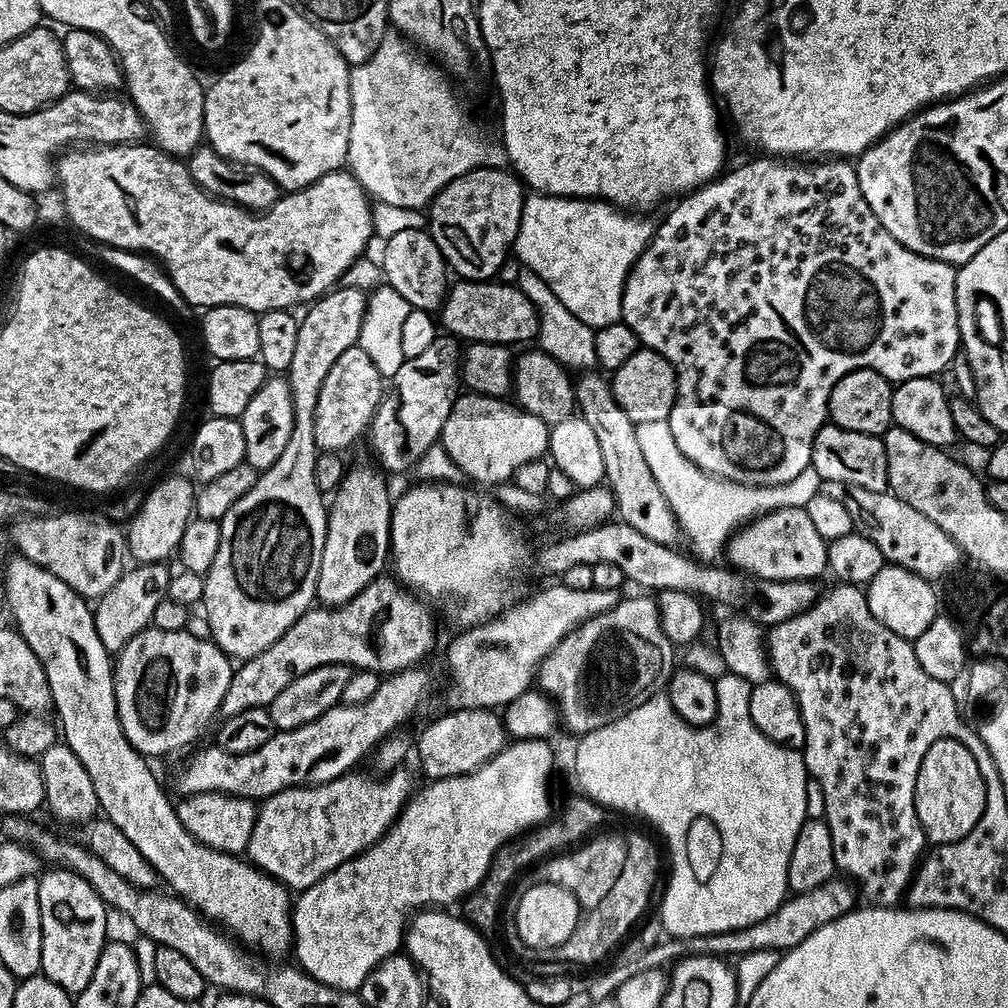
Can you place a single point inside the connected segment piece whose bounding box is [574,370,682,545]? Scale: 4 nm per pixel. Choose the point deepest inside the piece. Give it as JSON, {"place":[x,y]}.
{"place":[640,503]}

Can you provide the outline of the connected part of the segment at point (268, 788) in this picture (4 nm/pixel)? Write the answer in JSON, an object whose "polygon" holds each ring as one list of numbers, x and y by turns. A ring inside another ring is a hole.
{"polygon":[[424,666,406,668,403,672,391,673,387,678,381,679,378,691,370,702,361,704,339,703,335,708,326,710,314,722,310,722,301,728,295,728,289,732,279,730,272,733,272,736,265,744,258,746,258,750,250,750,242,754,234,754,222,750,218,746,212,748,197,747,192,761,181,770,176,776,176,788,184,796,193,796,203,792,224,792,227,796,247,796,249,800,263,802,269,796,278,794,287,788,299,788,313,784,326,784,329,780,345,775,364,755,371,753,376,745,382,740,387,740,393,735,420,707,432,688,432,680]]}

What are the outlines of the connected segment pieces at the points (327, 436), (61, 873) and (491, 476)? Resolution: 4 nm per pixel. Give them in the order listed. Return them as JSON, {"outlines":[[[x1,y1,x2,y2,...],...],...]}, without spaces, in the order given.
{"outlines":[[[358,346,338,354,338,362,330,366,322,394,318,394,318,410,314,418,314,438,320,452,343,453,360,435,369,431,376,407,382,403,380,391,386,388,378,366,370,362,370,354]],[[65,868,48,870,39,877,38,906,42,918,42,962,40,972,70,994,86,990,94,978,94,966,106,943,109,909,98,898,94,886]],[[457,395,454,406,450,410,450,418,446,418,446,426,442,426,440,431,439,443,444,446,446,454,453,460,461,475,477,480,477,482,472,481,477,485,495,486,504,481,511,481,516,471,526,466,526,462,541,459,549,451,550,425,542,422,542,418,523,411,519,407,508,408,508,402,507,399,499,396]]]}

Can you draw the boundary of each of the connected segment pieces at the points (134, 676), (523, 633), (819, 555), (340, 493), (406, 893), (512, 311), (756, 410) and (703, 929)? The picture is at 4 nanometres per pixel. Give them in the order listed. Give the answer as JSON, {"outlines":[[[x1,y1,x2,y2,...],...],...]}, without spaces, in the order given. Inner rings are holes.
{"outlines":[[[149,626,130,638,115,657,112,681,116,691,116,716,132,747,138,749,141,756,153,758,176,752,187,744,195,745,200,731,211,722,212,715,219,713,233,671,233,661,219,646,211,640,194,638,186,630,171,632]],[[552,582,549,588,530,597,529,600,521,599,504,609,498,616,484,621,483,624,474,624,463,629,452,640,448,648,448,668,452,671,452,685,448,688,449,709,458,708,491,708,503,709,504,705,514,702,518,694,529,691,533,687,540,671,540,664,562,638,570,630,577,628,584,620,594,618,606,610,610,610,622,598,620,592,614,590,570,590,570,586,559,582]],[[783,508,768,512,748,521,739,530,732,533,732,539,726,545,727,563,731,567,748,573,757,580,811,580,825,575,828,566,828,545,814,530,807,511,803,508]],[[356,464,352,468,351,465,331,497,326,542,322,550,322,566,318,566,316,587,316,600,321,605,337,608,350,602,385,571,390,560,394,496,388,493,388,484,384,479,385,473,379,467]],[[517,740,505,744,501,752,494,758,490,758,490,762,486,762,478,770,467,772,461,776,454,778,446,778,445,780,434,780,425,783,425,788,415,793,412,799,405,804,404,809,388,828,386,835,380,839,377,844,371,844,364,852,359,852,354,858,350,858,346,862,342,862,342,866,338,866,330,874,326,874,314,886,303,889,299,893,300,896,295,897,294,907,291,909,292,918,292,935,294,937,294,952,296,948,296,956,299,967,303,969,307,975,313,976,318,982,329,984,335,988,341,988,347,992,354,992,360,989,364,979,375,970,377,966,384,961,387,956,395,956,401,951,402,945,406,940,406,929,413,915,421,910,432,910,437,906,452,906,455,902,463,901,469,892,473,892,481,882,484,881,485,874,488,873,488,867,492,861,492,855,495,854,507,840,511,840,525,832,530,828,535,828,537,824,543,824,549,819,554,812,554,804,552,808,552,800,548,797,548,783,552,780,552,748,548,740]],[[486,280,453,283,438,309,443,331,460,342,516,346,519,340,535,341,540,332,541,315,530,298,515,283,496,284],[460,283,460,284,456,284]],[[788,158,756,159,760,160,752,160,749,164,744,164,741,168,734,169,733,172,731,170,725,171,723,175,713,180,712,183,705,184,703,188,697,188,696,191,687,193,683,198,677,199,673,203,676,205,669,210,668,217,661,224,657,223,655,225,652,241,646,246,646,250,638,258,638,262,634,262,634,266,626,278,620,315,623,323,628,324,630,330,634,330,634,334,640,339,641,345,652,349,658,354,662,354,662,358,666,358,666,362,670,362,670,366,676,371,676,401,670,410,667,422,670,426,670,434,674,434,674,442,678,442,678,450,682,450,682,454,686,454,686,458,690,458,690,462,694,462,694,466,698,466,703,472,710,473,711,476,720,476,724,480,733,480,739,484,778,486,782,482,790,482,790,478,798,478,798,474,802,474,802,470,806,470,811,465,812,443,818,434,818,430,823,428,828,420,828,399,832,393,832,387,843,376,859,368,869,368,885,376,889,382,899,382,910,378,922,378,923,376,936,378,941,375,939,372,943,368,945,371,951,365,952,360,955,359,962,348,960,331,958,330,957,269,941,260,914,254,914,250,902,246,902,242,898,242,894,238,894,234,890,234,890,230,886,230,886,226,882,226,882,222,878,222,874,210,870,210,866,198,862,198,862,186,858,186,856,169,847,159,824,158,819,162,793,162]],[[749,617,744,618,726,618,718,626,718,632,716,634,716,642,718,644,718,650,725,666,737,676,724,676,719,677,716,680,716,693,718,694,718,710,716,711,716,717,713,718,711,724,707,724,705,728,695,728,693,724,688,724,684,719,680,717,674,710,674,706,670,706,667,695,657,694,649,698,646,702,642,702,642,706,634,706,634,710,630,710,622,718,618,718,614,722,610,722,606,726,602,726,598,730,593,732,587,732,585,736,579,737,575,741,576,743,576,780,580,783,579,791,583,795,589,796,592,800,597,800,599,804,604,805,609,810,615,810,617,808,620,812,633,812,636,816,641,816,644,820,649,820,658,831,664,835,664,840,668,843,668,852,672,855,672,877,668,880,668,889,664,892,664,901,660,904,660,913,658,913,658,919,664,926,664,931,668,936,697,936,698,934,718,934,719,932,729,932,730,930,738,930,739,928,745,928,751,924,757,924,762,922,775,908,779,908,784,903,786,897,789,895,788,890,788,871,790,870,790,854,794,851,794,838,798,838,798,830,802,830,804,821,809,819,810,812,808,812,808,784,810,788,810,777,808,774,808,767,804,765,803,751,795,748,787,748,782,746,778,742,774,742,770,738,766,738,766,734,762,734,762,730,758,730,758,726,754,726,754,718,750,718,750,694,752,693,753,684,761,684,771,677,771,669,768,663,767,649,766,649,766,636,763,627,754,623]]]}

